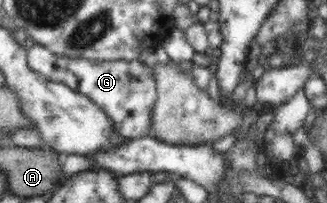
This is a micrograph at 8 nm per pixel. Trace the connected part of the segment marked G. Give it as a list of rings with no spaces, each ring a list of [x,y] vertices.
[[[35,43],[27,50],[29,67],[44,78],[64,83],[90,99],[106,118],[110,118],[111,132],[128,142],[132,139],[153,136],[153,108],[157,102],[157,81],[153,69],[136,60],[88,60],[54,54],[45,45]]]

